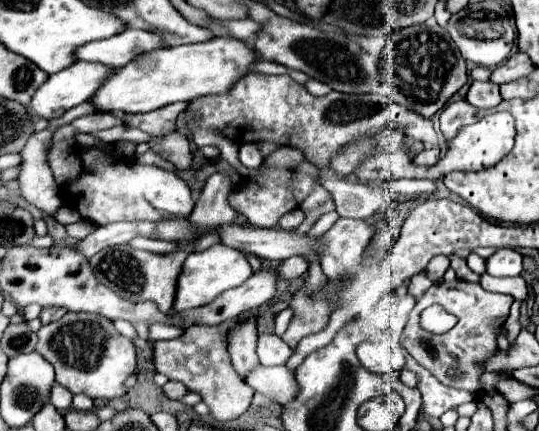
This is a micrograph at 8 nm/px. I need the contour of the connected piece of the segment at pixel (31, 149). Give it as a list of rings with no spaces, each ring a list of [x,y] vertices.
[[[82,104],[82,106],[76,106],[76,108],[68,110],[64,116],[52,120],[48,130],[42,130],[42,132],[30,136],[30,138],[28,138],[28,144],[26,144],[24,150],[20,152],[22,158],[24,158],[24,160],[22,160],[22,168],[20,168],[20,176],[18,176],[22,196],[24,196],[24,200],[28,200],[30,204],[34,204],[36,208],[40,208],[40,210],[46,212],[46,214],[54,214],[54,212],[64,204],[64,200],[62,200],[62,188],[56,184],[56,180],[54,180],[54,176],[52,176],[52,170],[50,170],[48,162],[46,162],[46,150],[48,150],[48,146],[50,146],[50,142],[52,142],[52,132],[54,132],[58,126],[70,124],[74,118],[80,118],[80,116],[86,116],[86,114],[92,114],[92,108],[90,108],[88,104]]]

